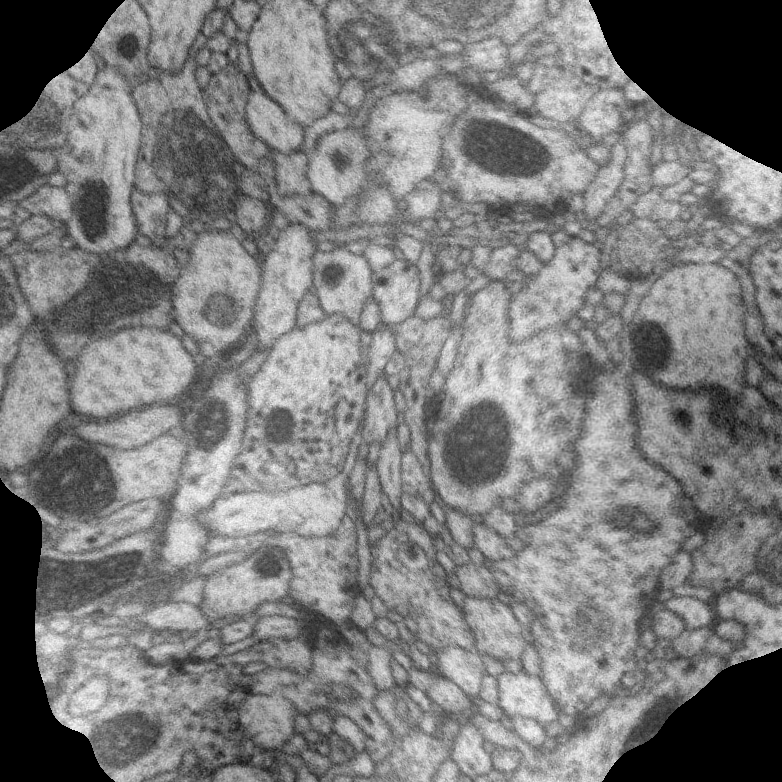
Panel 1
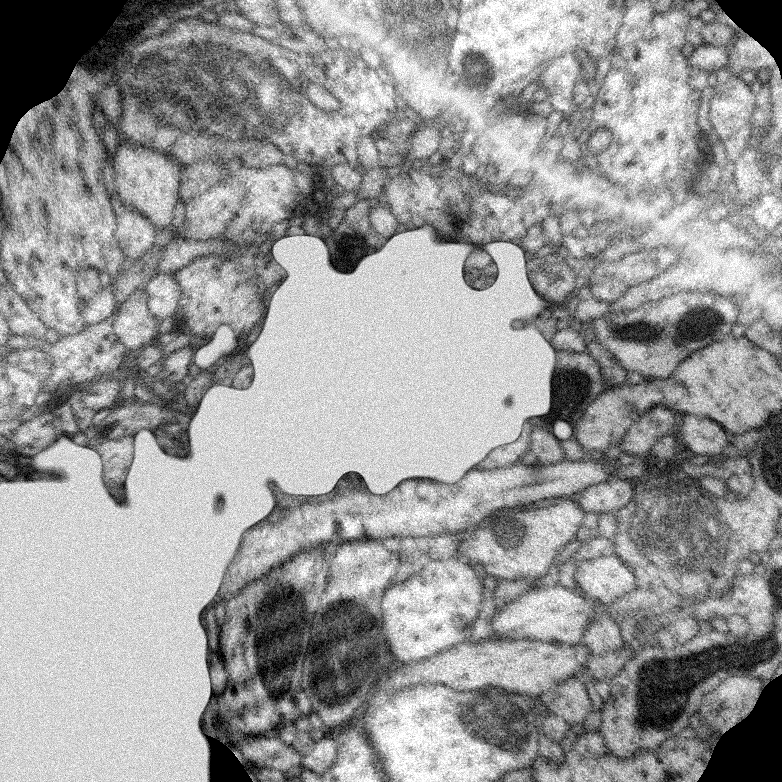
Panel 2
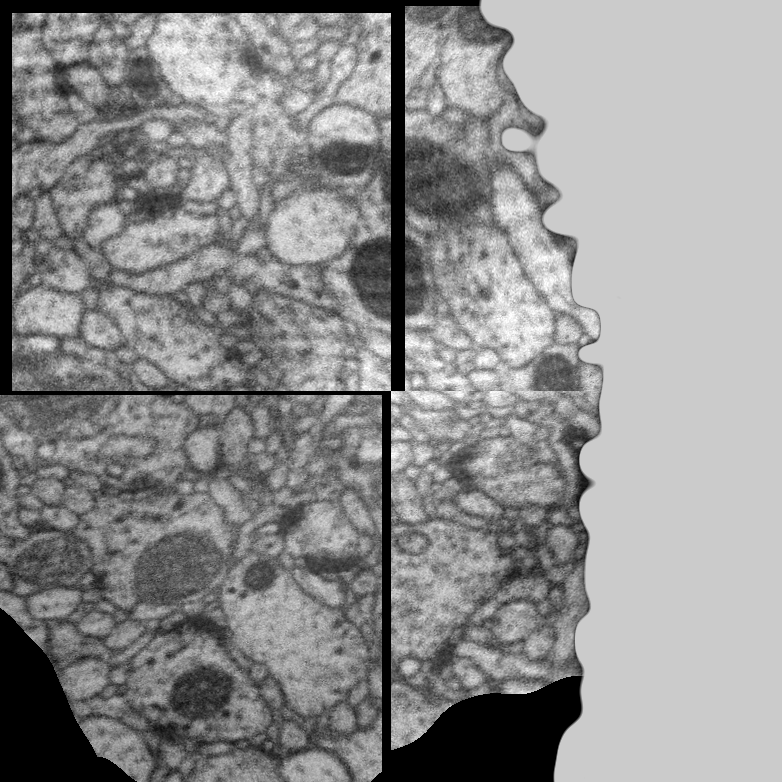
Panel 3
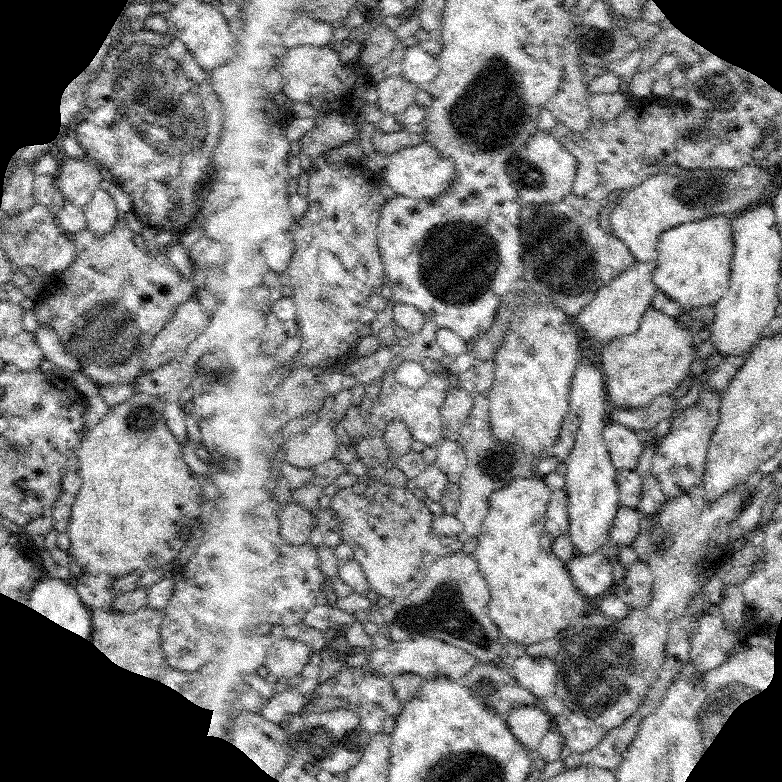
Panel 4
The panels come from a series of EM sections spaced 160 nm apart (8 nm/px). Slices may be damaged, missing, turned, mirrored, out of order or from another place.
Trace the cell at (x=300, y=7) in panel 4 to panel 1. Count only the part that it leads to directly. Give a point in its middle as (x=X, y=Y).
(x=445, y=696)

